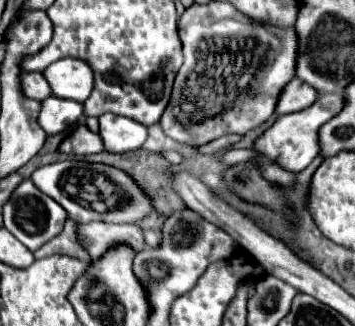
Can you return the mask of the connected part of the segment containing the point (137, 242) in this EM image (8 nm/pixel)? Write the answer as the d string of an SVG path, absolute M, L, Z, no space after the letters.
M87 223L79 225L81 243L89 251L93 259L101 259L99 255L109 247L117 247L117 243L125 243L127 247L133 247L137 253L145 247L143 229L137 225L115 225L115 223Z

